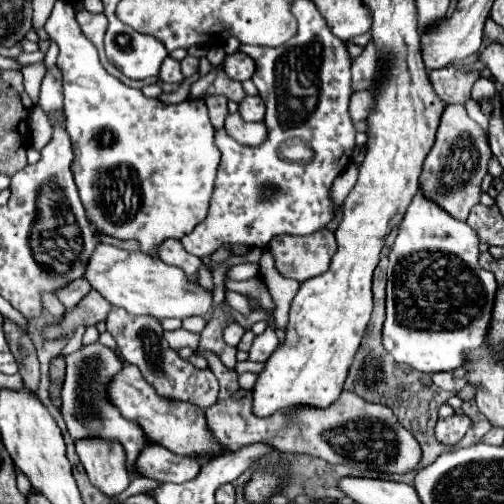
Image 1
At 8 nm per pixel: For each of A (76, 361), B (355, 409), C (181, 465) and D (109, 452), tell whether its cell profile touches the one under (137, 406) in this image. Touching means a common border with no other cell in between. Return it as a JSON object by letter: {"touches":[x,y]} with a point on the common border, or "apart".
{"A":{"touches":[117,407]},"B":{"touches":[210,432]},"C":{"touches":[174,451]},"D":"apart"}

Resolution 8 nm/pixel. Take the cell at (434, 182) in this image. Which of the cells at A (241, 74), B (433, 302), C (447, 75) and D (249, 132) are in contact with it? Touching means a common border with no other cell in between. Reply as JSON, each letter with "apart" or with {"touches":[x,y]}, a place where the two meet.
{"A":"apart","B":{"touches":[440,207]},"C":{"touches":[455,103]},"D":"apart"}

